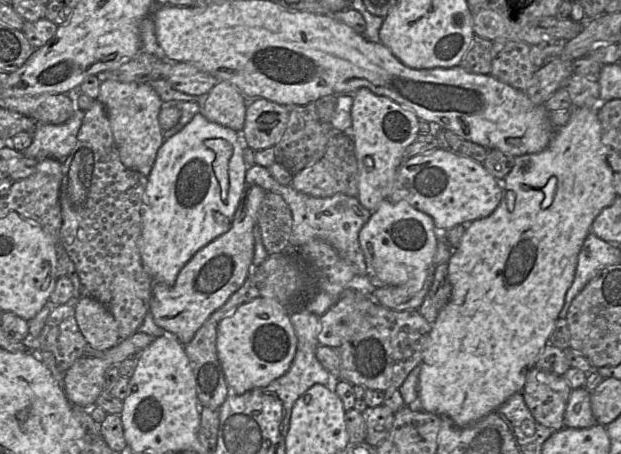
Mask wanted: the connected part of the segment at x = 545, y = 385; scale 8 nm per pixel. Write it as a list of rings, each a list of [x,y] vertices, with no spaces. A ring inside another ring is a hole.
[[[534,367],[527,375],[522,394],[535,420],[558,431],[564,427],[564,413],[571,390],[562,375]]]

